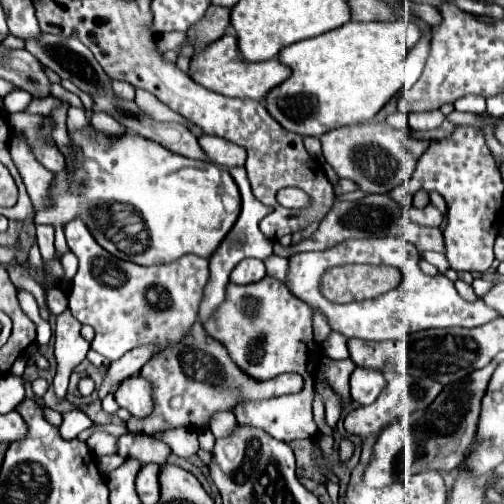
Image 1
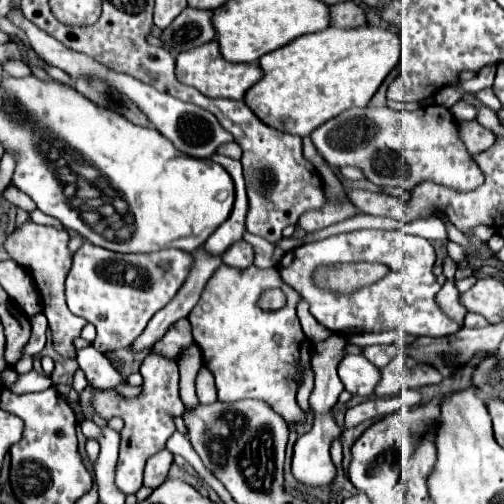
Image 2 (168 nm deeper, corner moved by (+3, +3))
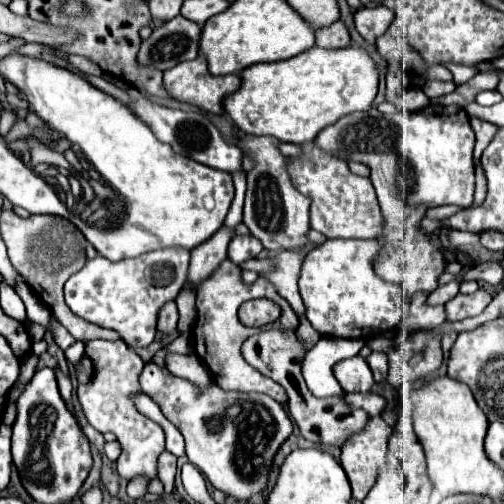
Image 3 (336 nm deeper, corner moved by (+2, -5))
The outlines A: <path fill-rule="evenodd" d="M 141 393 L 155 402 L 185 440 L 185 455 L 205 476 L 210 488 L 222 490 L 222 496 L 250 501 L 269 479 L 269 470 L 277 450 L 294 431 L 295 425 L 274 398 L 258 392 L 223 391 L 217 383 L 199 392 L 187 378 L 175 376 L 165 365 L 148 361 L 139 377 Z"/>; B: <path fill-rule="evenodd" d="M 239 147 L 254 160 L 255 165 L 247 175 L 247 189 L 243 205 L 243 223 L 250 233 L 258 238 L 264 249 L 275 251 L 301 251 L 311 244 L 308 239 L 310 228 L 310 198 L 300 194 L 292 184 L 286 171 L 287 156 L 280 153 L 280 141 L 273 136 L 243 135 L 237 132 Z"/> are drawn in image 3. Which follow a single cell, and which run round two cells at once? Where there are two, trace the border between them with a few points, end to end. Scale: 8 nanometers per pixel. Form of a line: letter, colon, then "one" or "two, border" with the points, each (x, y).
A: one
B: one

